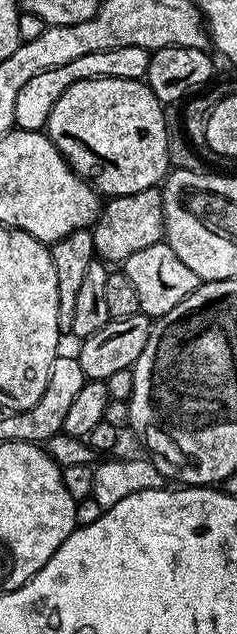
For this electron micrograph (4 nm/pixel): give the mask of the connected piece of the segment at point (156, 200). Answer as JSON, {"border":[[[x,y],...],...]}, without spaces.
{"border":[[[153,187],[141,193],[108,198],[93,224],[96,256],[111,265],[122,264],[123,260],[133,257],[133,253],[149,249],[149,245],[157,245],[163,238],[163,193]]]}

